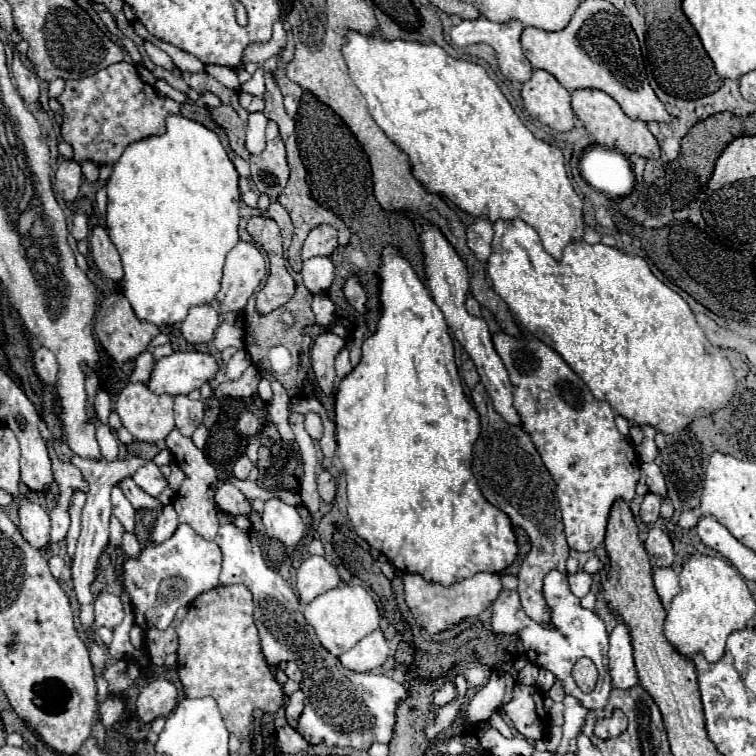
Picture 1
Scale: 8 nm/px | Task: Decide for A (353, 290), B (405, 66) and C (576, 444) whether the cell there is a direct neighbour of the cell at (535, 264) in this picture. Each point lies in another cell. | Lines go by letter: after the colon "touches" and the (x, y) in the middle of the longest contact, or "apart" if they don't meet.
A: apart
B: touches (538, 237)
C: touches (571, 369)

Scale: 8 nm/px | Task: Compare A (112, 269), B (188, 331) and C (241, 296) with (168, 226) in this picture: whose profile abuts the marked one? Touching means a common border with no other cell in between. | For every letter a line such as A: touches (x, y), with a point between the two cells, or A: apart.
A: touches (116, 251)
B: touches (192, 306)
C: touches (222, 271)

